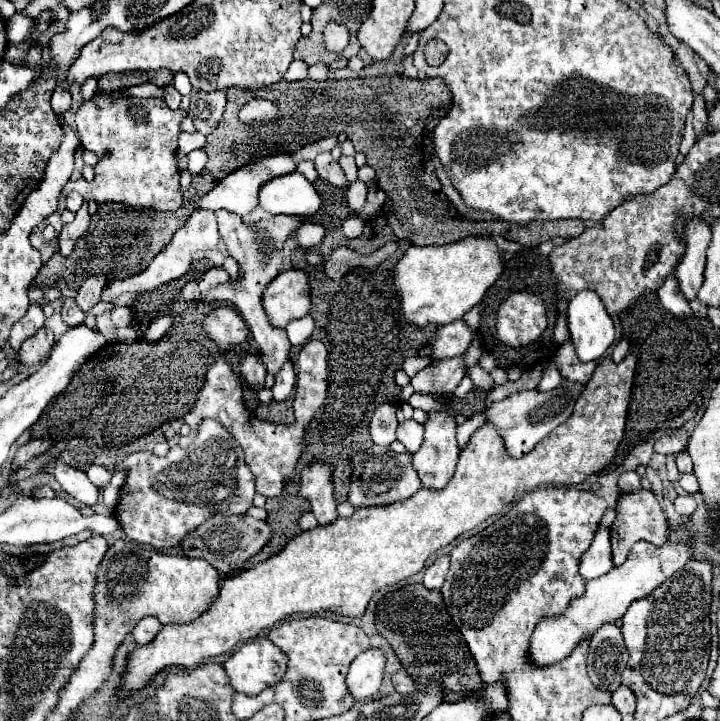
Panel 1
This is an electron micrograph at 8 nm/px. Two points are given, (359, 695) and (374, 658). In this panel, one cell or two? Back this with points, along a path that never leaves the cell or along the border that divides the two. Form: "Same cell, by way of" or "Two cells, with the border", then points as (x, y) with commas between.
Same cell, by way of (356, 690)

